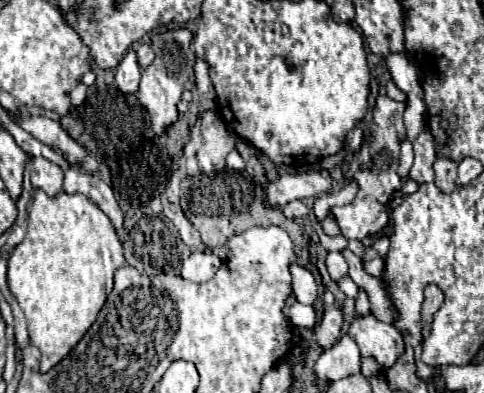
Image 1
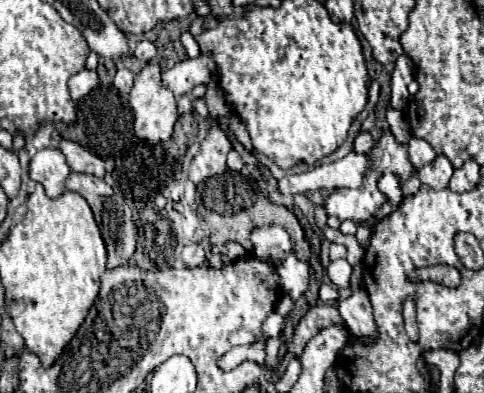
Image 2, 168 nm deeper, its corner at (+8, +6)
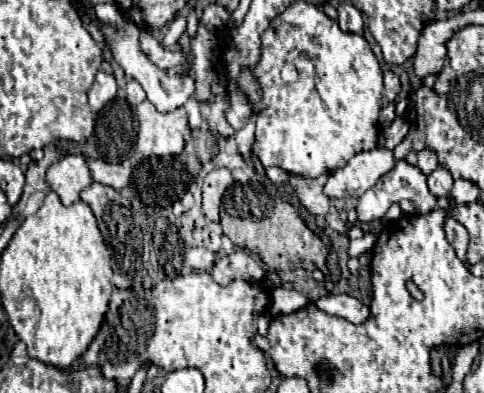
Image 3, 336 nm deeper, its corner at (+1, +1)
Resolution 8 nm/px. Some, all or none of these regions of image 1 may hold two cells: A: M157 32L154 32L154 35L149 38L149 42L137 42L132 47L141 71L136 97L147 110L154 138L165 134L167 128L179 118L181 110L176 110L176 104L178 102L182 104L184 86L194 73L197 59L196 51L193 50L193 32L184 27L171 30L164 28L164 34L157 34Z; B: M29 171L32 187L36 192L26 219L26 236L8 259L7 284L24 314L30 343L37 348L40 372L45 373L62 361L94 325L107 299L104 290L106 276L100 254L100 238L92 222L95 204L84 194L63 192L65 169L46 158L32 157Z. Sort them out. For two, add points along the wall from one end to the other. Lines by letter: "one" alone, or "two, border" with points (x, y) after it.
A: two, border (149, 41), (154, 57), (146, 67), (140, 70)
B: two, border (36, 189), (43, 189), (49, 195), (62, 191)

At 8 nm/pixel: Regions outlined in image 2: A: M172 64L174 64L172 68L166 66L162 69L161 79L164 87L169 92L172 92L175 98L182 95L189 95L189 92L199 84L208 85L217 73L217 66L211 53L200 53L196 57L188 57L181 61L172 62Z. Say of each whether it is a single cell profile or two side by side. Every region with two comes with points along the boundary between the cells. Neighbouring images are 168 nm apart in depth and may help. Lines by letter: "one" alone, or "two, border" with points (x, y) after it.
A: one

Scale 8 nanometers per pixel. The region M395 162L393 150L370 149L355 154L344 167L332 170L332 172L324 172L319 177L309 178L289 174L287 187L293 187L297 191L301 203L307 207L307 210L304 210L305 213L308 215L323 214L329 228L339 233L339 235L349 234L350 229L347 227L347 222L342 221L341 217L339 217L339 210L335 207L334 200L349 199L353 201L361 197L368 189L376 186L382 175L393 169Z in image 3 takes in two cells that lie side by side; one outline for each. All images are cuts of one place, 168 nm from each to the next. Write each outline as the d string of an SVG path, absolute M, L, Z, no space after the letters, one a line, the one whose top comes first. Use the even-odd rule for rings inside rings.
M370 149L355 154L340 169L332 170L323 186L323 194L332 200L356 198L374 188L385 173L395 166L393 150Z
M324 172L315 178L289 174L287 187L293 187L297 191L301 203L307 207L307 210L304 210L305 213L308 215L323 214L329 228L339 235L349 234L347 222L339 217L339 210L335 207L334 200L323 194L323 186L329 174L330 172Z

